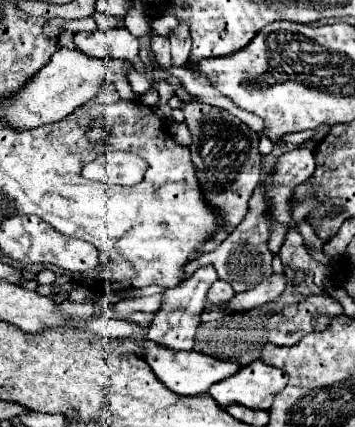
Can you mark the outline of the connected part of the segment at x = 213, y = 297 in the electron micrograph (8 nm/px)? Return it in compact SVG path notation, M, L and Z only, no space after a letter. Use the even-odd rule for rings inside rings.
M216 280L216 282L210 286L208 296L206 296L208 304L226 304L226 302L230 302L232 298L234 298L234 290L232 290L232 286L230 286L228 282L224 282L224 280Z

